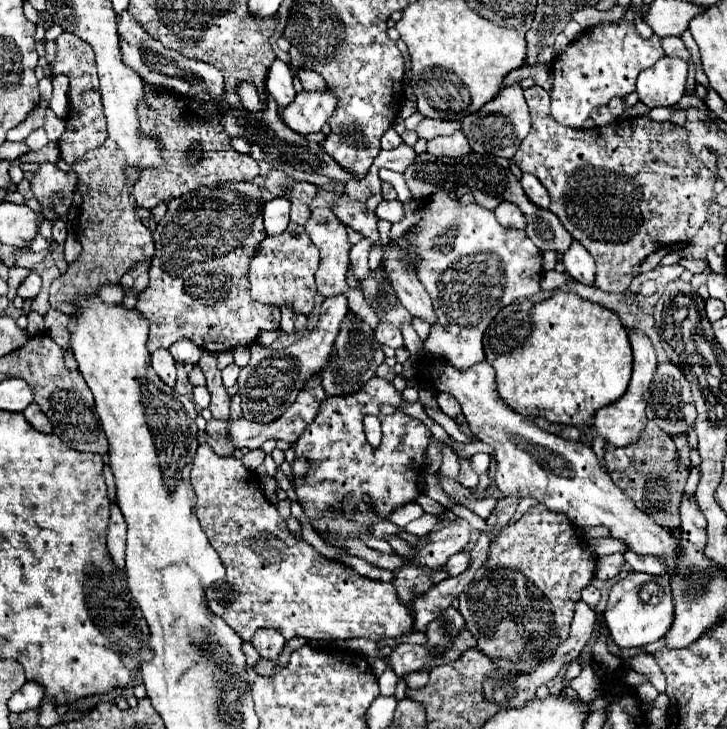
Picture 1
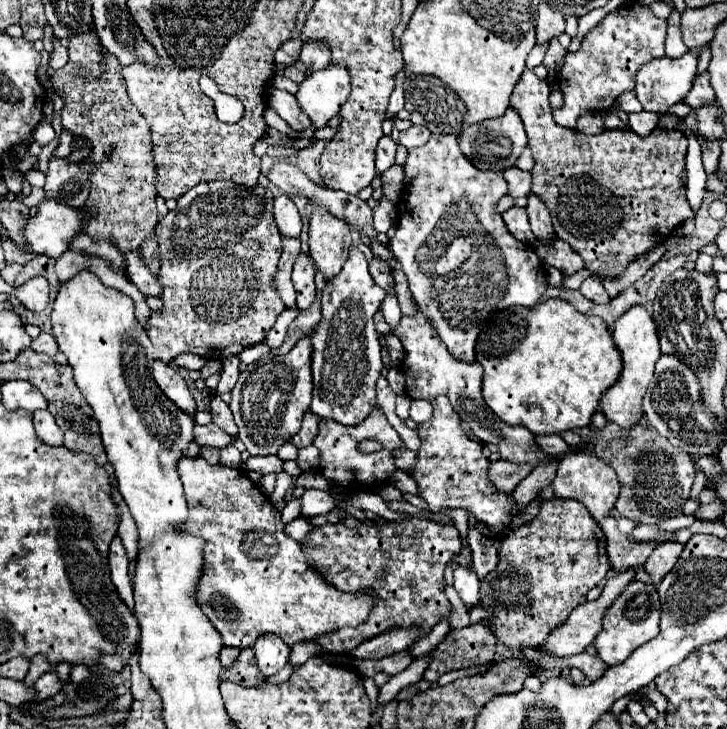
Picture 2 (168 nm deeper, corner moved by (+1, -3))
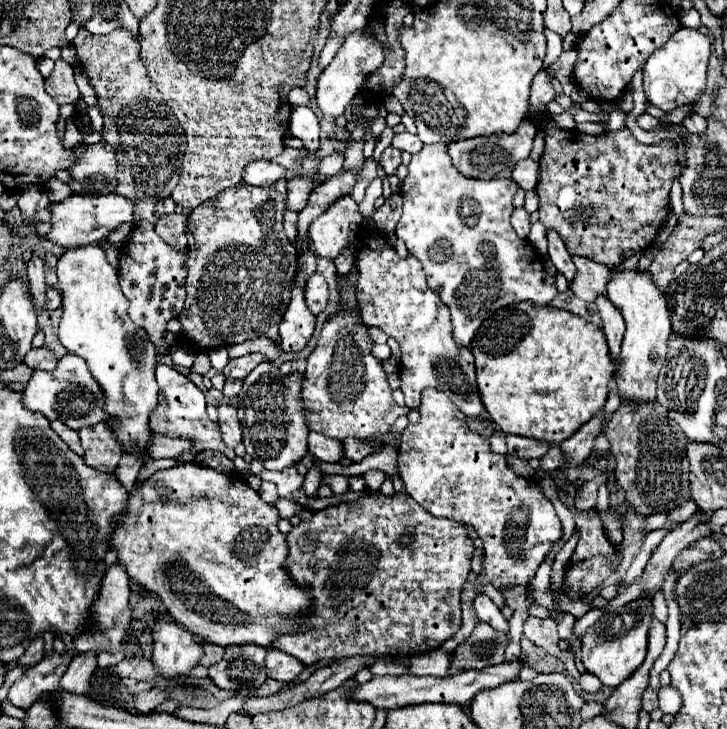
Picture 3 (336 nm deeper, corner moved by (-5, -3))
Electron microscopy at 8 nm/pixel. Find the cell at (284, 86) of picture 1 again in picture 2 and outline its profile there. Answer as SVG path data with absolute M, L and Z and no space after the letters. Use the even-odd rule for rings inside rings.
M273 90L269 96L269 106L297 132L307 130L309 128L309 118L305 116L305 112L301 112L297 100L293 94L285 92L285 90Z

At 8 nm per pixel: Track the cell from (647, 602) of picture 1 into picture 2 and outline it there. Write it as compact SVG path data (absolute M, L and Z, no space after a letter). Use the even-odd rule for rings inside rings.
M631 582L627 590L617 598L617 602L613 602L613 606L605 612L603 630L597 634L593 642L597 650L597 658L601 658L607 666L615 666L627 660L633 650L637 650L641 644L657 636L659 616L661 616L661 604L659 604L657 588L643 582Z

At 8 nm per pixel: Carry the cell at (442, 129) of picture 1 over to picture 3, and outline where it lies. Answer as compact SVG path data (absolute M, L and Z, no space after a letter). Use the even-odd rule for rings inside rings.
M401 132L401 134L395 134L393 136L393 142L391 142L395 148L399 150L405 150L405 152L419 152L423 148L423 142L415 136L415 134L409 134L409 132Z

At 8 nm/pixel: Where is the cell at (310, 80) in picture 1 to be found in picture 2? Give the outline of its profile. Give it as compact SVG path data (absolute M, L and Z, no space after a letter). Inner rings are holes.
M315 40L307 42L303 46L303 50L301 50L301 62L305 66L309 66L309 74L317 72L317 70L323 70L331 62L329 46L323 40L319 40L319 42L315 42Z

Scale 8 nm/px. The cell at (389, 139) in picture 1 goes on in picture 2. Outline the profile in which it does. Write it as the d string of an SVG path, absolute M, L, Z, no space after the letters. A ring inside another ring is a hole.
M383 136L379 140L379 144L377 144L377 170L379 170L379 174L395 164L395 150L397 150L397 144L389 136Z

